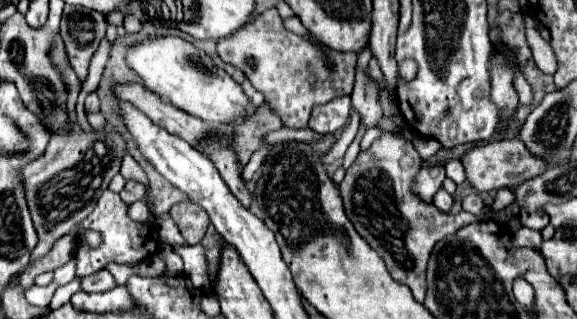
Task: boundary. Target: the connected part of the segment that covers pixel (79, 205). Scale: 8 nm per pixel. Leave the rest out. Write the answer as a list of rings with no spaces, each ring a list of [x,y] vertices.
[[[57,34],[51,46],[51,64],[59,68],[63,80],[67,82],[67,110],[71,116],[71,126],[73,132],[55,132],[51,136],[43,156],[31,160],[31,164],[25,164],[21,172],[23,180],[23,190],[27,196],[27,206],[33,218],[33,226],[39,236],[39,244],[33,250],[31,262],[43,256],[45,252],[51,250],[55,238],[61,238],[63,234],[69,234],[75,230],[79,220],[83,220],[87,214],[93,212],[101,192],[109,188],[111,178],[119,172],[121,160],[127,154],[127,142],[125,138],[113,130],[113,128],[93,128],[93,132],[85,132],[79,126],[77,114],[75,114],[75,104],[77,104],[77,94],[79,94],[79,78],[75,76],[67,52],[63,48],[63,40]]]

